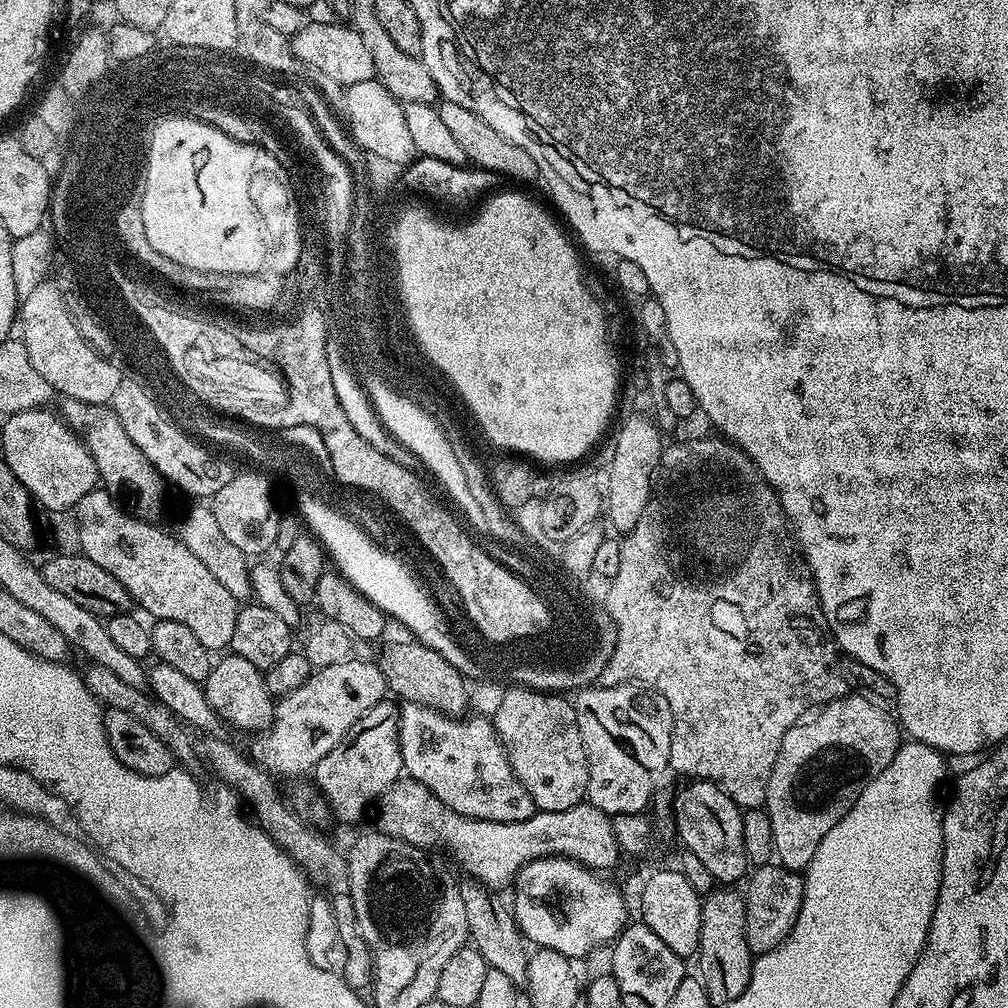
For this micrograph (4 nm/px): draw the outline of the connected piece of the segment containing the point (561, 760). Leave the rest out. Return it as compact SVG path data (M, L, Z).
M516 686L501 698L494 723L514 774L539 811L570 810L585 799L588 759L578 730L576 709L568 700L550 697L544 690Z

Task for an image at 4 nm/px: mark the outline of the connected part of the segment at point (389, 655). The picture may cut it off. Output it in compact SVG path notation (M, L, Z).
M415 638L407 639L379 649L378 663L389 689L404 696L400 698L405 701L413 700L419 704L429 704L431 708L436 708L440 712L459 713L459 708L464 708L468 704L469 685L464 676L430 646L420 643Z

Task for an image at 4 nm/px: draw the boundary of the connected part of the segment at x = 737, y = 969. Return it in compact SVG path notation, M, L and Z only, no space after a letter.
M720 886L715 890L707 893L703 897L700 906L700 946L698 957L700 956L700 973L698 979L703 984L706 994L710 998L713 1006L726 1006L746 990L750 982L752 973L752 962L754 953L748 948L748 939L746 938L746 906L744 897L738 891L728 886Z

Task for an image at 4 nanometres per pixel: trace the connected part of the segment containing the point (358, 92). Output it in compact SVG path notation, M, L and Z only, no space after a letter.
M373 78L366 82L354 82L343 89L346 107L350 110L352 123L346 128L353 140L361 145L363 151L374 150L379 156L388 156L393 164L408 166L416 160L418 153L414 146L414 138L410 138L410 130L406 127L404 104L396 99L386 86Z

